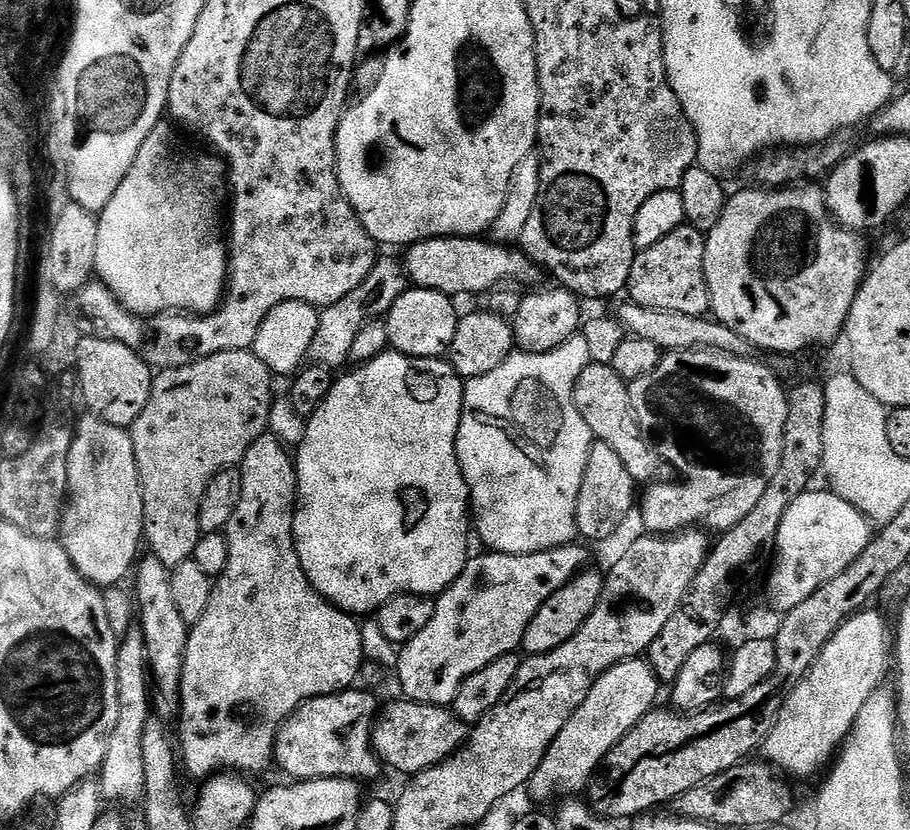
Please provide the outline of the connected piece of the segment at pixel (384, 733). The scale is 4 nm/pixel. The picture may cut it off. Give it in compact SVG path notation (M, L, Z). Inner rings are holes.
M399 698L393 704L383 705L372 730L372 749L379 756L381 765L405 772L405 777L417 776L422 770L438 766L464 747L469 735L469 725L458 719L451 707L419 704L407 698Z

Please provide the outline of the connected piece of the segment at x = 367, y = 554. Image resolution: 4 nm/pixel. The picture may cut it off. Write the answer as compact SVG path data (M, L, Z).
M389 350L370 362L353 367L353 372L345 371L344 377L332 385L324 405L313 416L307 417L304 440L295 453L296 466L296 513L294 514L294 542L298 558L306 578L318 594L322 594L336 608L357 618L367 617L379 610L392 596L431 596L440 595L452 585L468 565L468 532L470 536L470 501L468 484L458 462L456 439L458 426L464 413L465 381L456 375L447 359L418 358L403 356L401 352Z

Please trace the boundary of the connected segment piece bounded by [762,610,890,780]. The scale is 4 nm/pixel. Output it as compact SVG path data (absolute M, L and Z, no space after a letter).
M861 610L849 616L843 626L837 628L826 642L816 665L785 698L780 717L762 745L763 759L785 777L797 776L804 780L820 771L823 773L847 740L858 718L858 710L862 710L862 706L866 706L869 698L883 685L880 683L884 675L887 672L889 675L890 624L878 613L868 611Z

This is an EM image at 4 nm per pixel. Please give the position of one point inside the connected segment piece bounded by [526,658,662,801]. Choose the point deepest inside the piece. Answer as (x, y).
(621, 697)

